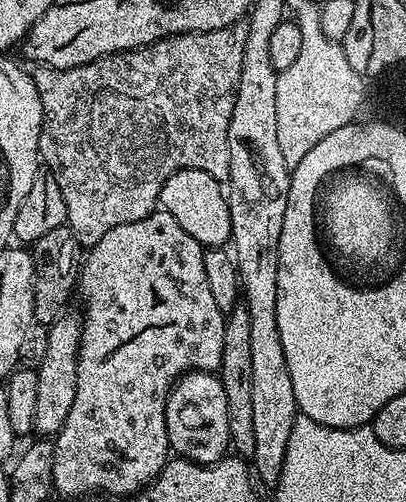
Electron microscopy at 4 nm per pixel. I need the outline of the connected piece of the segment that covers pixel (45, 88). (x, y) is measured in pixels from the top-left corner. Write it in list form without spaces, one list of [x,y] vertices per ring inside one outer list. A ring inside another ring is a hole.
[[[239,21],[231,27],[215,31],[189,31],[183,35],[170,35],[167,39],[149,43],[147,47],[106,55],[102,59],[72,69],[56,69],[41,65],[33,68],[32,78],[40,93],[42,106],[38,158],[44,164],[45,170],[54,178],[56,185],[60,185],[60,193],[64,193],[65,226],[69,227],[79,245],[86,249],[92,248],[96,245],[96,241],[100,241],[100,237],[104,237],[104,233],[108,233],[108,229],[116,229],[116,225],[128,225],[132,221],[140,221],[151,215],[159,206],[158,198],[164,181],[168,181],[172,173],[184,169],[200,169],[219,181],[229,180],[228,121],[232,121],[232,105],[236,101],[236,89],[240,81],[240,65],[244,65],[245,40],[246,23]]]

